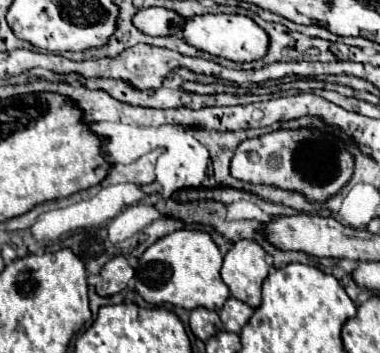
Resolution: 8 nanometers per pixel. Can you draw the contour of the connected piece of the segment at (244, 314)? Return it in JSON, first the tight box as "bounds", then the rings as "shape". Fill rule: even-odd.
{"bounds":[219,298,253,334],"shape":[[[229,298],[225,302],[225,306],[219,310],[219,316],[221,316],[225,330],[235,332],[235,334],[241,332],[241,328],[249,322],[251,314],[253,314],[253,308],[249,308],[245,302],[241,302],[237,298]]]}

